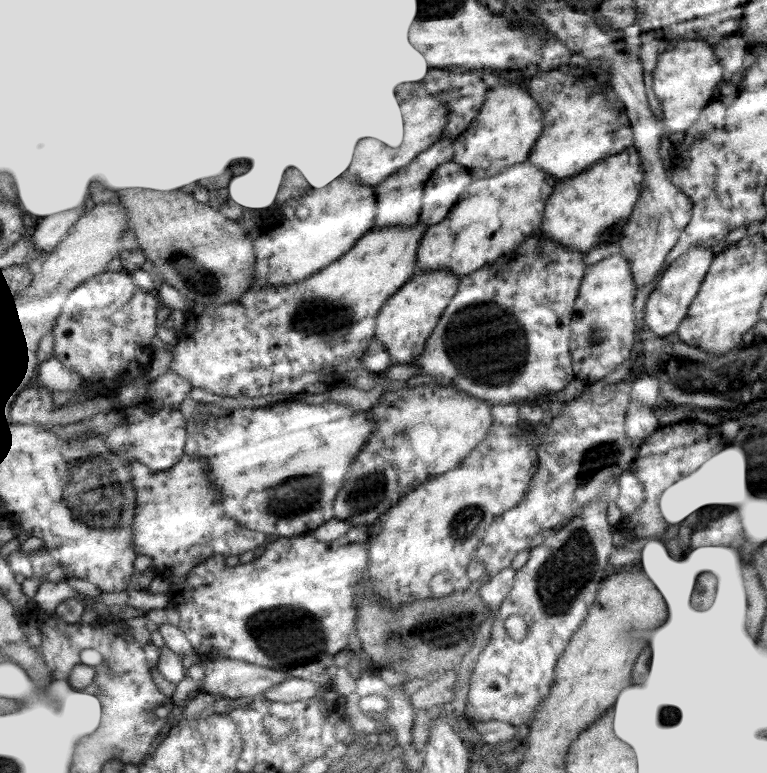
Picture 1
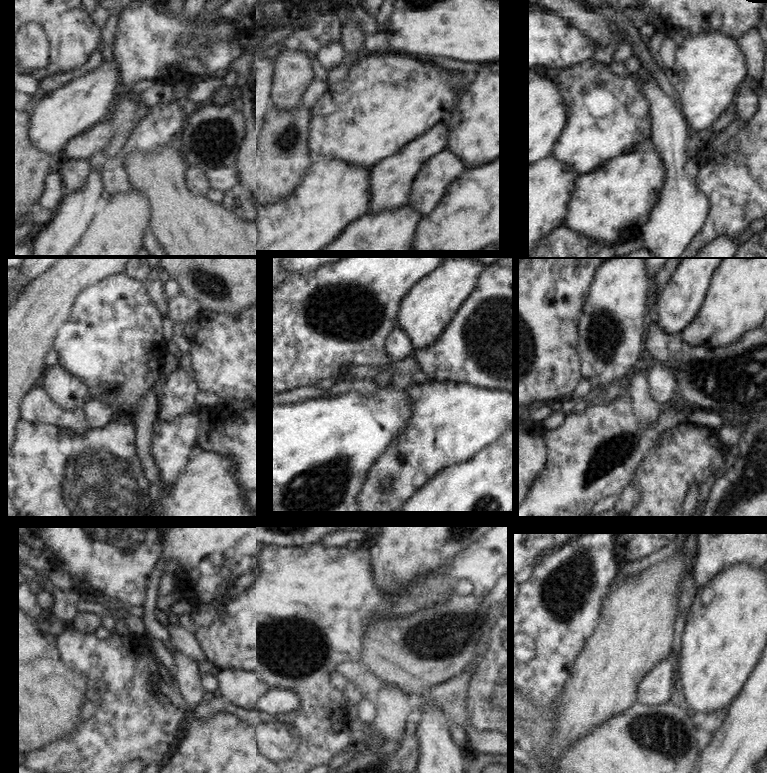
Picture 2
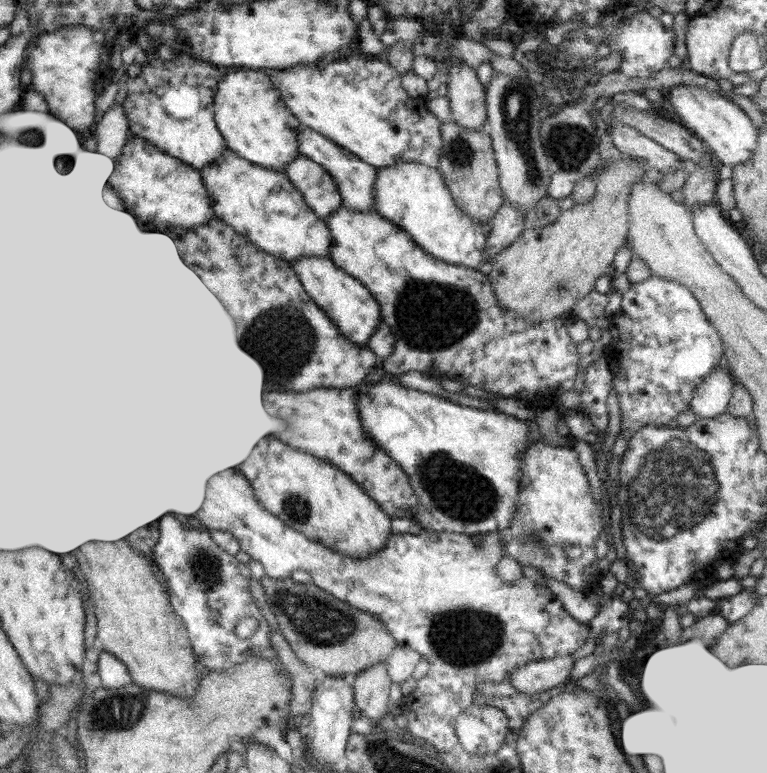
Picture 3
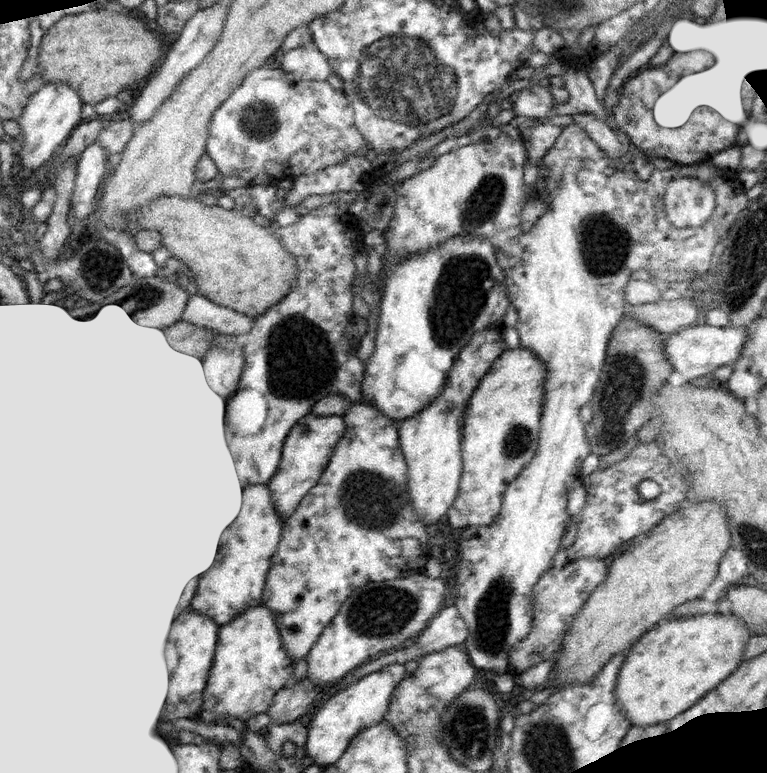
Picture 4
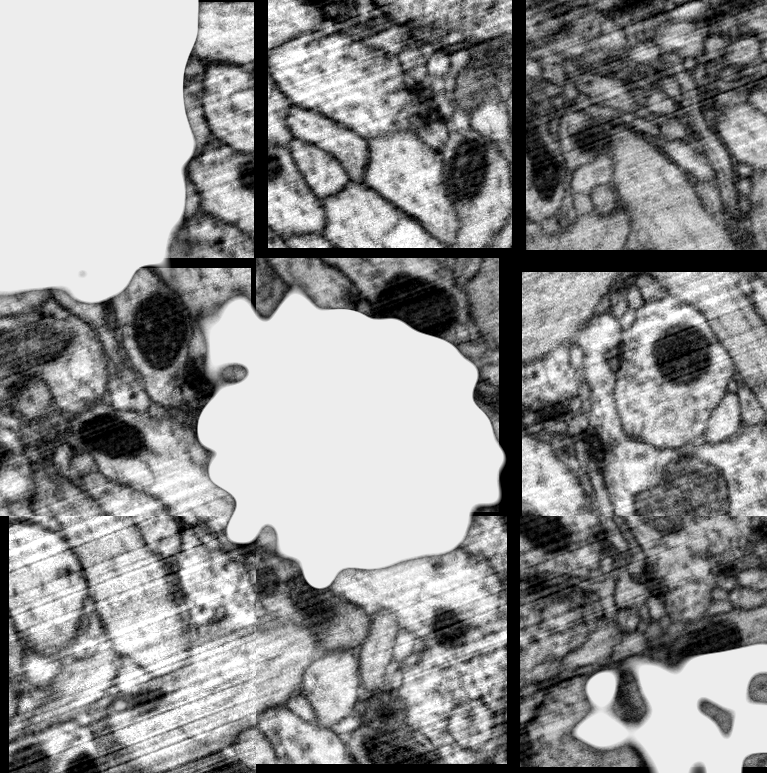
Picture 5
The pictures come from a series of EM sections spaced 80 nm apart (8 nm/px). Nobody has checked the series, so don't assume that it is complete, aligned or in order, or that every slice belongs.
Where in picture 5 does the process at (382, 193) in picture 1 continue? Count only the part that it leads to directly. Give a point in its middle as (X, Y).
(352, 151)

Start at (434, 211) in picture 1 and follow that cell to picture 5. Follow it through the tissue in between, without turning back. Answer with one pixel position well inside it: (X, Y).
(323, 173)

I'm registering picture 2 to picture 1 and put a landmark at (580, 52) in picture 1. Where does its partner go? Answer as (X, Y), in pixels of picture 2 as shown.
(598, 51)

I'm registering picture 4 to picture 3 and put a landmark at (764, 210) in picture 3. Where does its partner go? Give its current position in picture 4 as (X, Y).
(111, 66)

